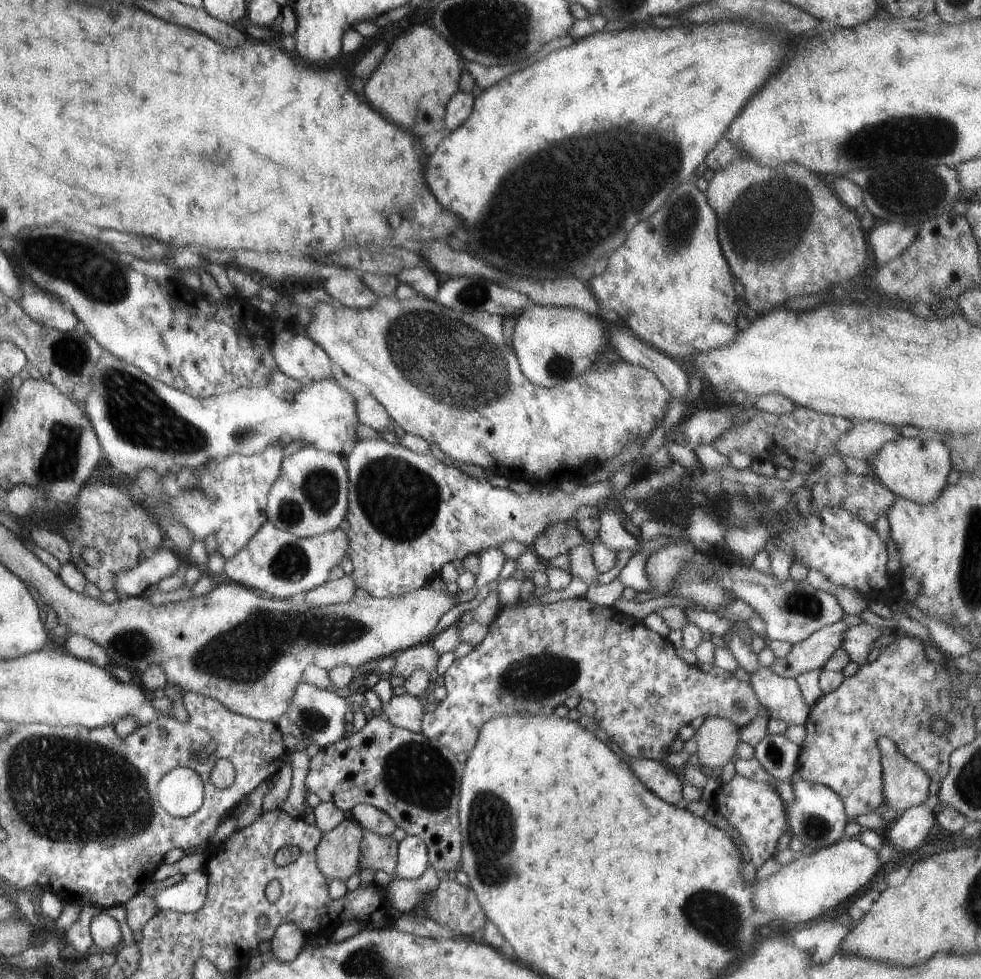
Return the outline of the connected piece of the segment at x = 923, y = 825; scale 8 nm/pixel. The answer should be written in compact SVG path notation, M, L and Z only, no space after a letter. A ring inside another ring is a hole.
M926 804L910 808L902 813L892 826L888 826L886 845L895 852L916 850L928 838L934 824L936 820L933 812Z

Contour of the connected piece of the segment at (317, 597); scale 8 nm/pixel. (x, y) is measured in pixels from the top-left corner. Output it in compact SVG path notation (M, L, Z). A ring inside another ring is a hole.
M343 576L338 580L328 581L314 590L308 590L304 602L310 606L332 606L351 602L358 590L352 576Z

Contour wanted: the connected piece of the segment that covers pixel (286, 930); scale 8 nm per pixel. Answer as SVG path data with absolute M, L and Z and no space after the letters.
M286 922L274 934L270 957L278 958L280 962L292 962L307 942L306 932L300 930L298 924Z

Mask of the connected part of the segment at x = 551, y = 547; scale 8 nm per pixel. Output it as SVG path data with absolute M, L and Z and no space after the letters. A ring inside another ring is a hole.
M567 521L546 526L546 530L542 530L542 534L534 540L532 546L542 558L542 562L547 562L578 546L584 546L584 542L586 536L576 526L570 526Z

